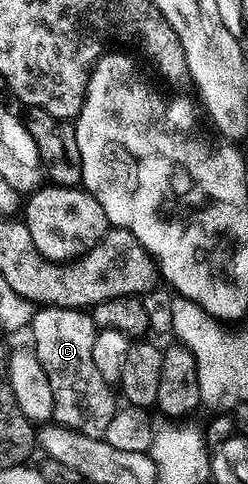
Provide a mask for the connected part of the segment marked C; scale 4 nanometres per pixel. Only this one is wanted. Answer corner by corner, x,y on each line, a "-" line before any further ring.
41,307
34,312
31,326
35,335
35,351
39,355
39,363
47,371
47,379
51,379
51,395
53,396
53,421
67,429
74,429
83,435
97,437
102,434
109,422
112,408
118,398
114,386
108,385
99,375
95,367
95,359
91,355
91,347
95,347
98,328
93,324
93,318
88,312
80,309
59,309
56,307

